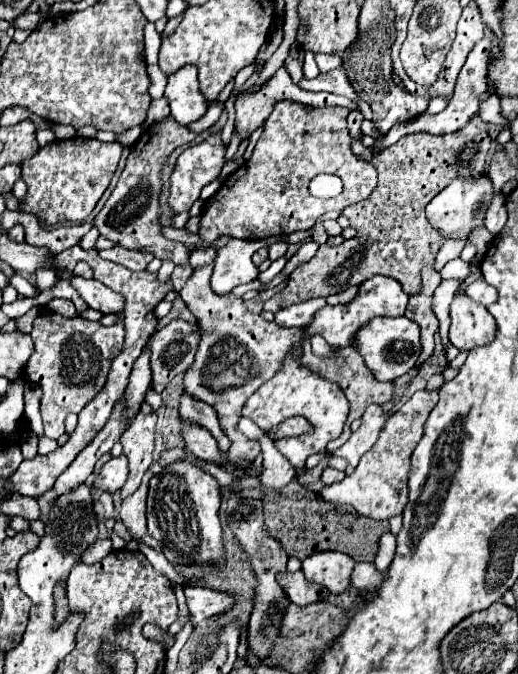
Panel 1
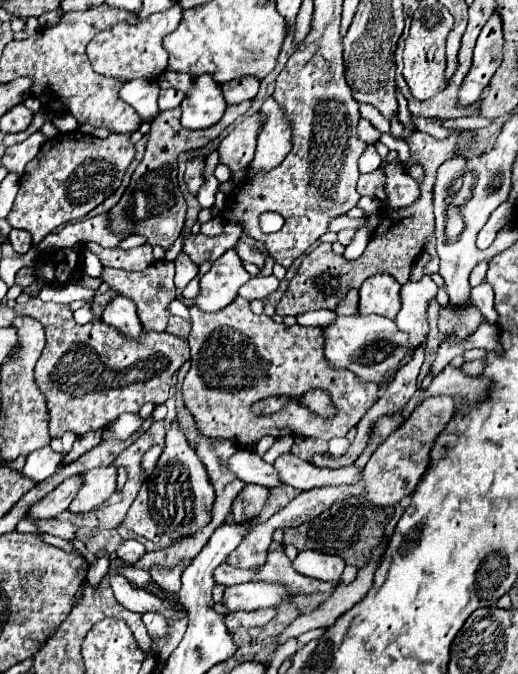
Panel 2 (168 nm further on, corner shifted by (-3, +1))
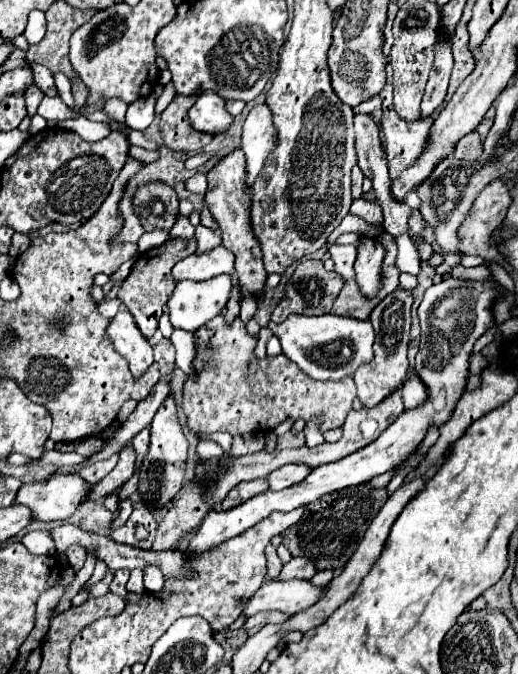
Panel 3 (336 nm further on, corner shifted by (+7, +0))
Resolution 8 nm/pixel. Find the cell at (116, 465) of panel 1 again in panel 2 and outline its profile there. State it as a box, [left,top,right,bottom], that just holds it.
[70,466,116,512]

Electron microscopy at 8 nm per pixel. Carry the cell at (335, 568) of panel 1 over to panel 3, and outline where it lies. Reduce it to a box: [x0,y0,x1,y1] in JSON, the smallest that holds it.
[278,557,316,579]

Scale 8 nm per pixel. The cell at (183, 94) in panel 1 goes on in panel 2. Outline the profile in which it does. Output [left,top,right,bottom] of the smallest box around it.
[158,72,226,128]

